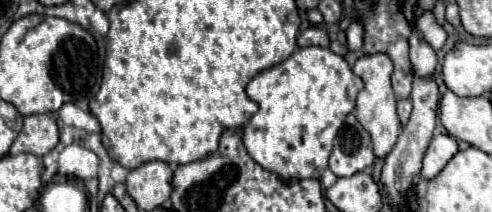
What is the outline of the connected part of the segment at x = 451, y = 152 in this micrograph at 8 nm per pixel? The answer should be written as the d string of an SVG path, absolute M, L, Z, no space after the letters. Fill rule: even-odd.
M439 134L433 136L433 140L429 142L427 154L423 158L423 178L431 180L435 178L435 174L439 174L439 170L443 170L443 166L459 152L459 142L449 136L449 134Z

